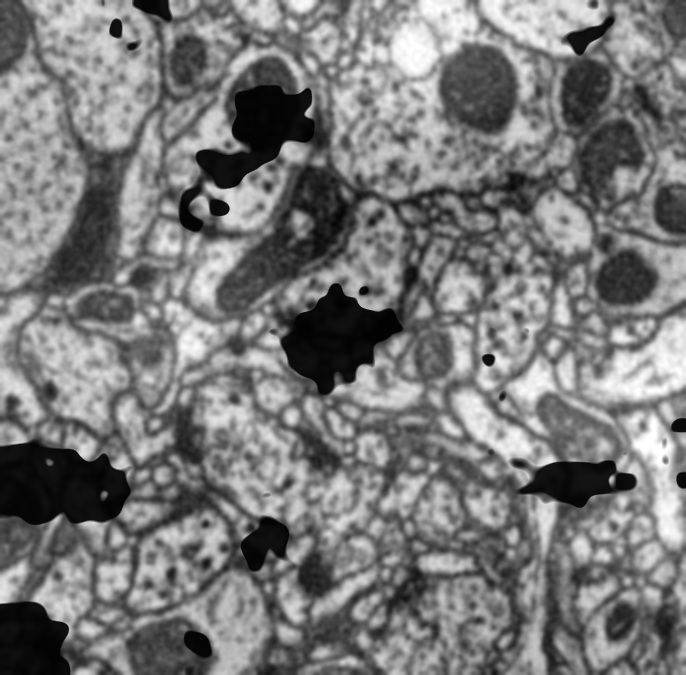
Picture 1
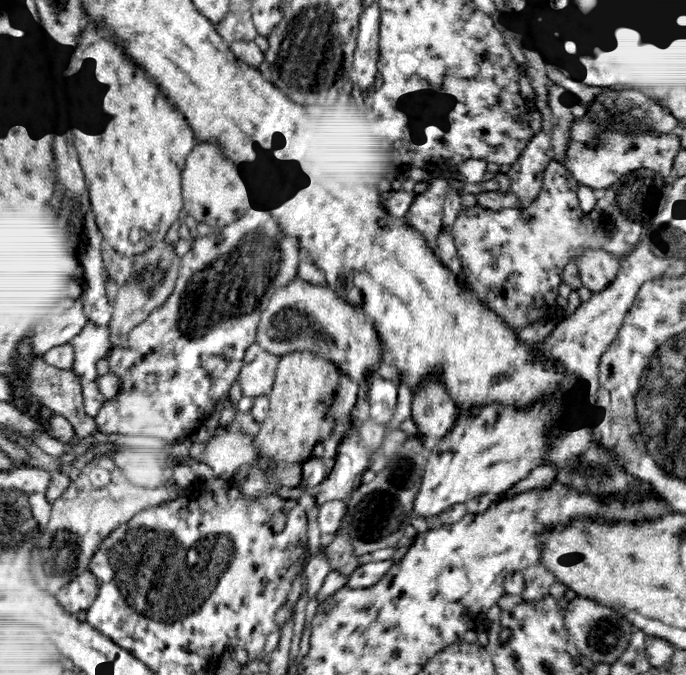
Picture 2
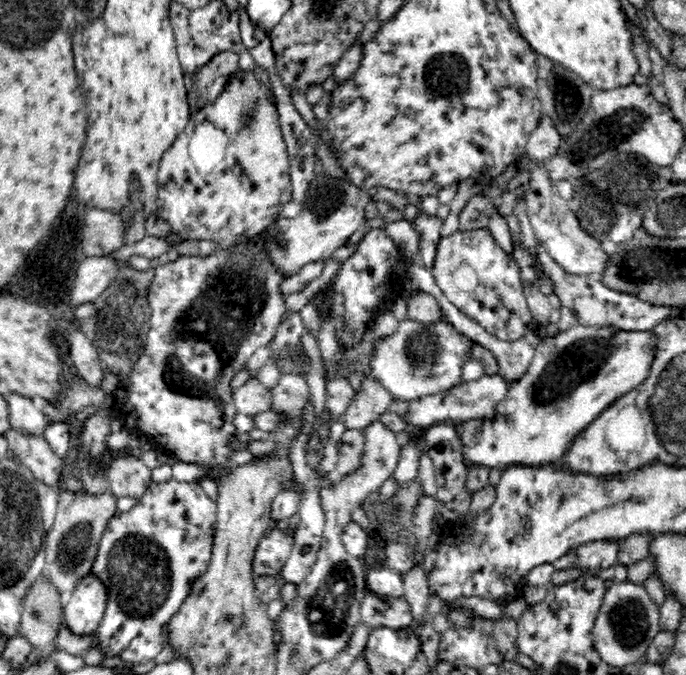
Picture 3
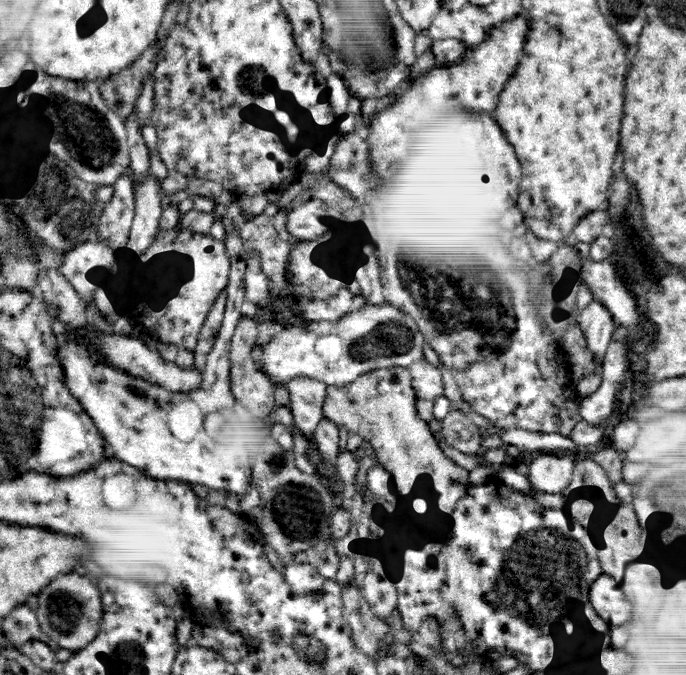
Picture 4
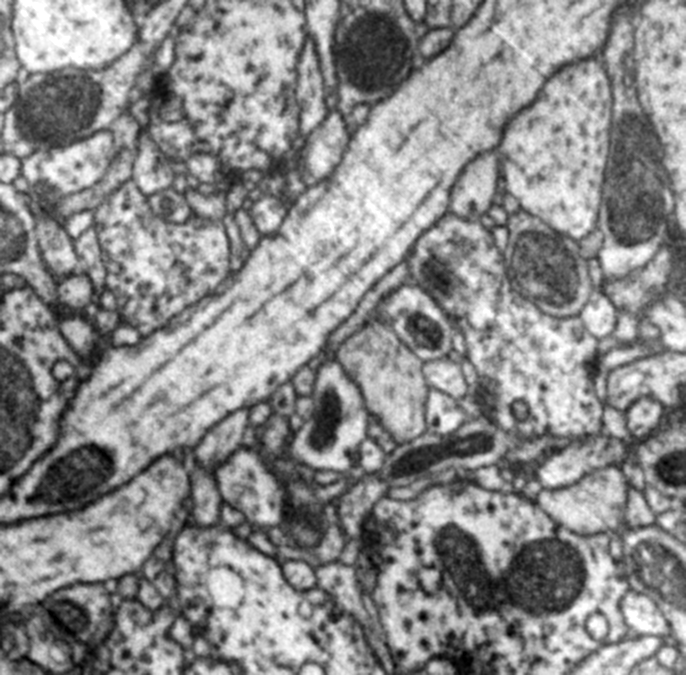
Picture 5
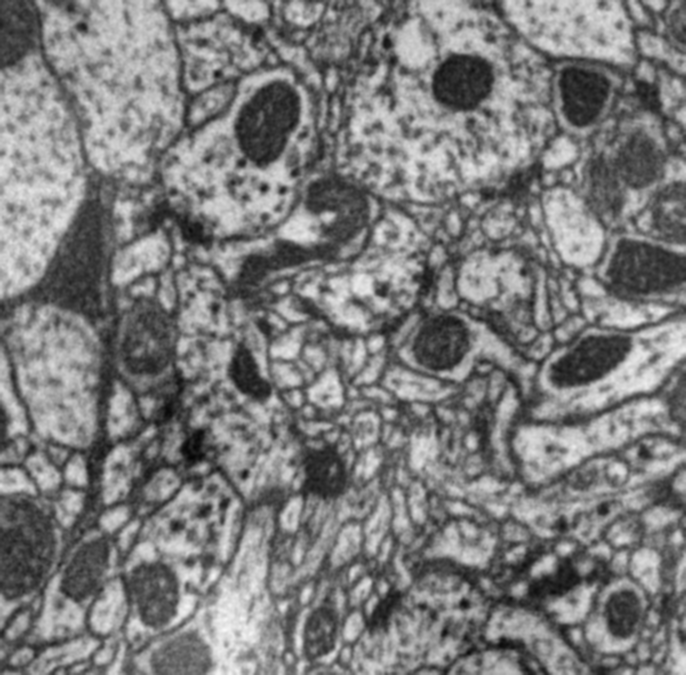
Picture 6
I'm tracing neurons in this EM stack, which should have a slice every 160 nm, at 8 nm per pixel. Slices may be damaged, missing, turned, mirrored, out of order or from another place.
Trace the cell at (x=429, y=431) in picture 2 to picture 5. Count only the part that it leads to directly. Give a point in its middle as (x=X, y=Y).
(x=225, y=441)

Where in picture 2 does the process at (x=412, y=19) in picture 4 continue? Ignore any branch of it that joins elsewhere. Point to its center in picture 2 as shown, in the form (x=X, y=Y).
(x=267, y=8)

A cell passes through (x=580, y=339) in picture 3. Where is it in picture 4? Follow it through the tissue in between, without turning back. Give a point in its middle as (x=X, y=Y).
(x=163, y=433)

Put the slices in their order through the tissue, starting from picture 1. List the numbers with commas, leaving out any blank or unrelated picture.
1, 6, 3, 4, 2, 5

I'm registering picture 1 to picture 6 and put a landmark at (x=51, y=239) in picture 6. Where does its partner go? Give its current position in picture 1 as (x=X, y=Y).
(x=40, y=238)

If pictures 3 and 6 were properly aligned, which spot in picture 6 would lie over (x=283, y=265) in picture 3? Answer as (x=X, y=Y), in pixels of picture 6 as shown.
(x=293, y=263)

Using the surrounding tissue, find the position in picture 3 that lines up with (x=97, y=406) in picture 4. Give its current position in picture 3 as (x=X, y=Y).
(x=588, y=400)

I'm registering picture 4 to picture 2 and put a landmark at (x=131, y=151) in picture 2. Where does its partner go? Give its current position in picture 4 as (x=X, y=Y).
(x=559, y=141)

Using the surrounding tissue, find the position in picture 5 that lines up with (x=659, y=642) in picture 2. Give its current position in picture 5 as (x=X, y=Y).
(x=12, y=620)

